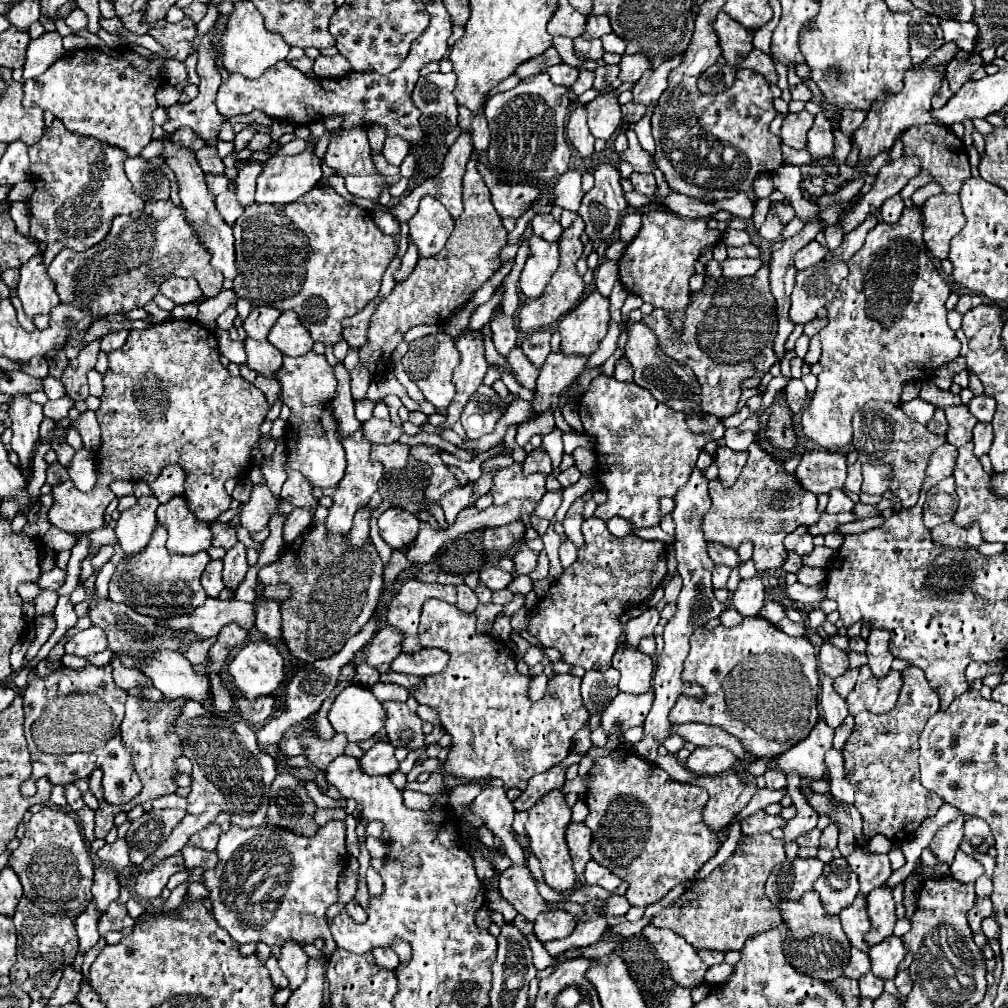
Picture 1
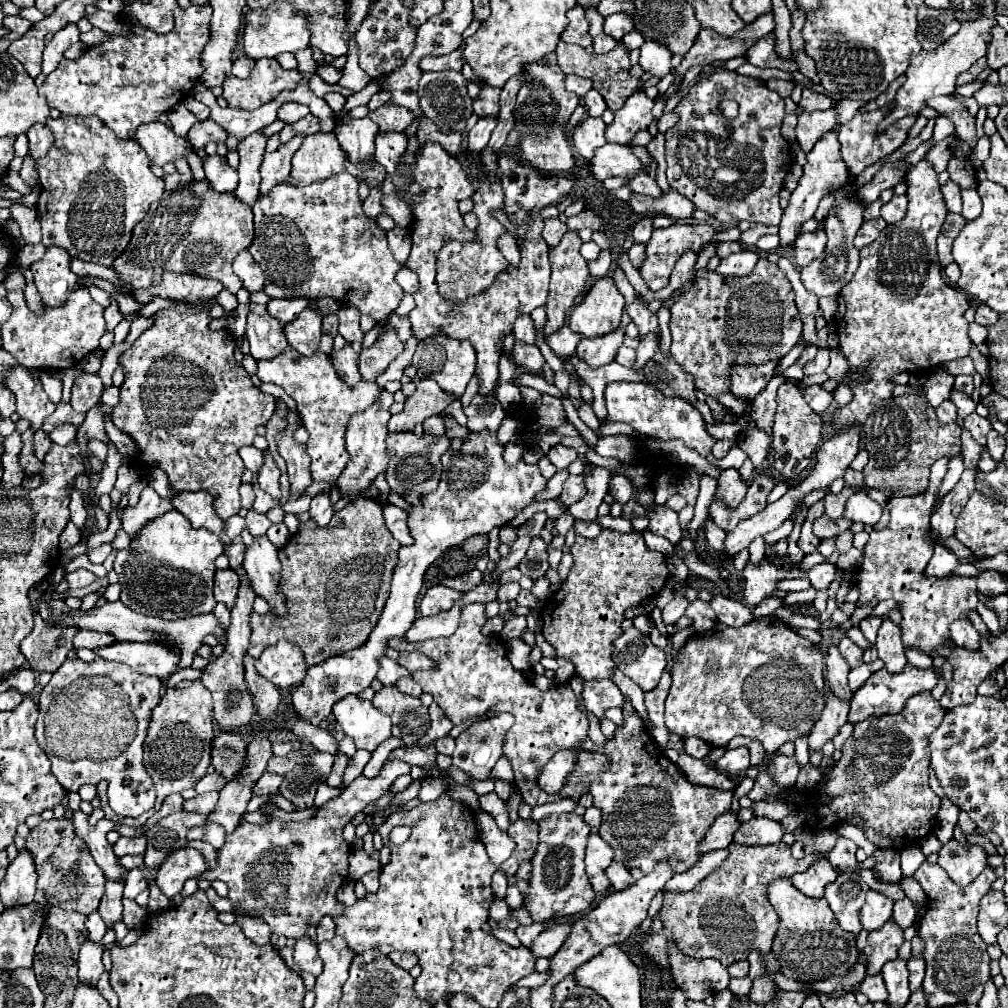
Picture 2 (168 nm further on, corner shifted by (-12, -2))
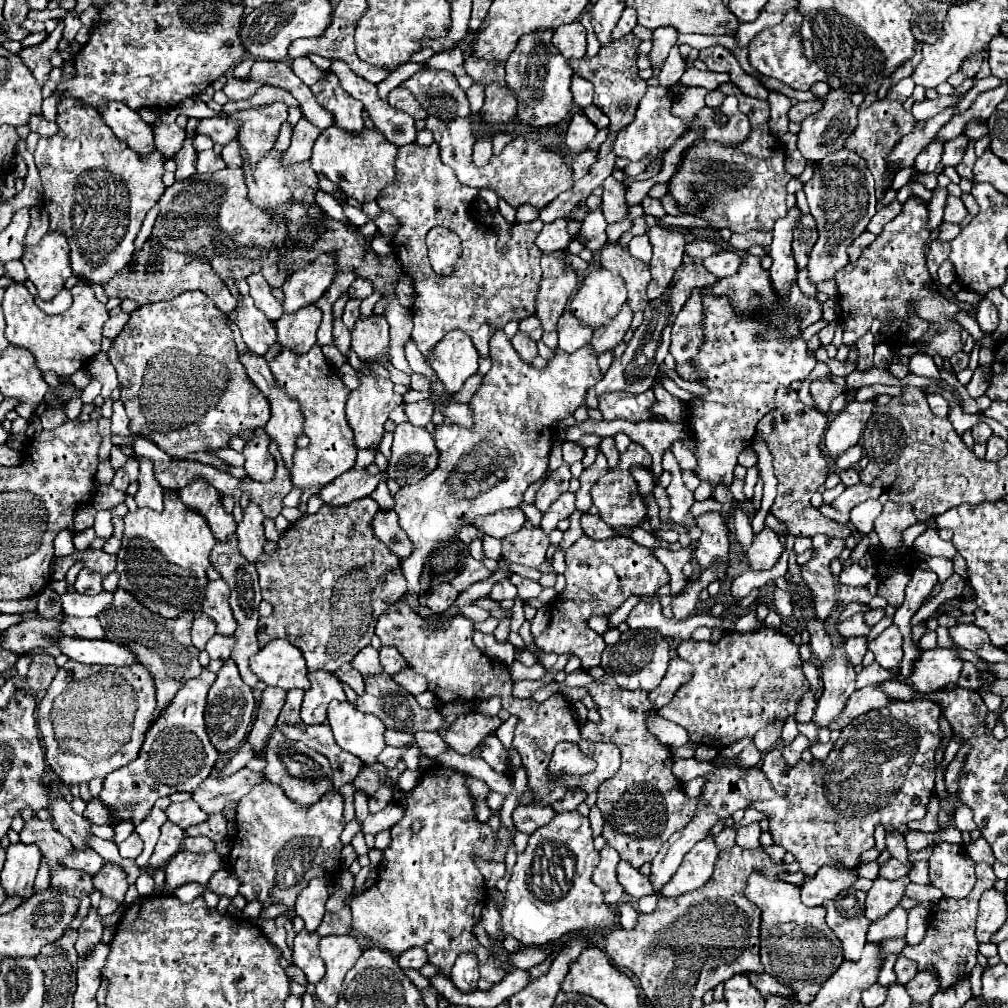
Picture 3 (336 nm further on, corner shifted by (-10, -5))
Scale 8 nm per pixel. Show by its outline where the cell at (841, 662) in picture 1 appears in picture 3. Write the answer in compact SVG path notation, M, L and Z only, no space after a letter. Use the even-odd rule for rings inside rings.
M846 638L842 648L848 654L848 660L854 666L858 666L858 664L862 664L862 658L864 658L864 654L868 650L868 644L866 644L866 638Z

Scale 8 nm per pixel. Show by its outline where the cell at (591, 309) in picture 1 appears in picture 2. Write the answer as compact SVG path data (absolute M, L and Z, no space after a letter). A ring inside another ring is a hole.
M602 277L592 285L584 301L572 309L568 325L572 331L584 337L612 333L620 325L622 309L622 293L616 289L612 277Z

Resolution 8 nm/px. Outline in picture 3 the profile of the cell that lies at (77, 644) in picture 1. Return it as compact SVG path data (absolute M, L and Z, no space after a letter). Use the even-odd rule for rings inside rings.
M64 616L62 634L72 638L106 638L104 628L96 618L70 618Z

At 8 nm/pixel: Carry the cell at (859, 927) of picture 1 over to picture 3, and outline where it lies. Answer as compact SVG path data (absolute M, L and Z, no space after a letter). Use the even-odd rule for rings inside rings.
M876 878L874 886L868 890L866 896L866 918L870 922L876 922L878 918L886 916L894 906L898 906L900 898L904 896L904 888L910 880L886 880L886 878Z

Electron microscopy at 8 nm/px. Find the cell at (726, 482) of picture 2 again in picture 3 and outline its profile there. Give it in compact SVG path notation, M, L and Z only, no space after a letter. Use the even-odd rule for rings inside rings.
M706 512L698 516L698 528L702 536L694 552L698 564L706 568L710 560L718 558L722 564L728 562L728 520L720 512Z

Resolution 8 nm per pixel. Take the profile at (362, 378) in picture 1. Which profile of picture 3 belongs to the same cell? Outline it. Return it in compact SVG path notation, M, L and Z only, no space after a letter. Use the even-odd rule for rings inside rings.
M370 316L366 320L358 320L352 330L352 350L358 354L362 362L372 362L382 354L390 352L390 324L386 316Z

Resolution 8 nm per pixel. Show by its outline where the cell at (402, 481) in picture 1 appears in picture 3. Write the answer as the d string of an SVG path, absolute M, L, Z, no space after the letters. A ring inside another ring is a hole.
M408 422L394 430L392 456L388 462L388 478L400 486L416 484L438 466L438 450L432 434Z

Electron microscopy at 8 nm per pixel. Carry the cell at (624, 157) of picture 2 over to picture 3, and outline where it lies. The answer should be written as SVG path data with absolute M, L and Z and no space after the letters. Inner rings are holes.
M586 150L582 154L578 154L572 162L572 170L574 170L574 180L584 178L590 172L590 166L598 160L598 152L596 150Z

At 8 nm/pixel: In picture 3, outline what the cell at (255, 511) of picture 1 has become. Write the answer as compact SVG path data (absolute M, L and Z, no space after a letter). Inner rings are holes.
M264 428L256 430L256 438L250 440L244 448L244 458L246 458L246 472L252 480L256 482L270 482L276 474L276 460L268 452L270 438L266 436Z

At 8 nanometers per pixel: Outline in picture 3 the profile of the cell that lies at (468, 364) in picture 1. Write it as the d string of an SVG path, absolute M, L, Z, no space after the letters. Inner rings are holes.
M436 142L432 146L400 146L396 154L396 178L376 198L378 206L392 210L400 222L392 248L402 262L402 270L414 278L416 300L412 306L412 338L424 356L448 332L460 328L472 338L478 354L488 358L488 342L496 330L502 330L512 320L536 314L536 294L542 278L542 250L534 244L534 238L544 226L542 220L538 218L526 224L516 222L508 254L500 254L496 250L496 230L480 224L472 216L476 198L478 188L460 184L454 170L442 164ZM434 226L448 226L462 240L462 260L458 260L454 276L436 276L430 268L426 234Z

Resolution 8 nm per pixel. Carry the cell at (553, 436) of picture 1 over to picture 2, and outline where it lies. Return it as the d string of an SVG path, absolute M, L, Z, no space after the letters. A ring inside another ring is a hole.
M567 469L558 471L547 483L544 493L540 497L536 497L536 501L544 501L547 499L555 499L562 492L562 487L566 479L569 477Z

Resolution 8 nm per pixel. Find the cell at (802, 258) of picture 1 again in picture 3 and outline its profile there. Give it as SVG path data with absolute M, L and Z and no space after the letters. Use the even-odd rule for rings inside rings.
M802 214L802 222L794 230L794 242L792 242L792 252L794 252L794 260L796 260L798 270L806 268L810 248L816 244L816 238L818 238L818 234L816 234L814 218L810 214Z

